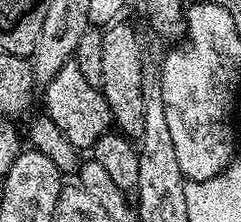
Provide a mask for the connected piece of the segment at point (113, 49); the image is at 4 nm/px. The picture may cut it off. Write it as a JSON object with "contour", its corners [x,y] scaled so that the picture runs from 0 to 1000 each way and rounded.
{"contour":[[[469,104],[427,131],[423,171],[423,369],[415,410],[465,500],[477,572],[535,622],[577,622],[589,604],[598,527],[598,234],[581,221],[581,180],[531,108]]]}

